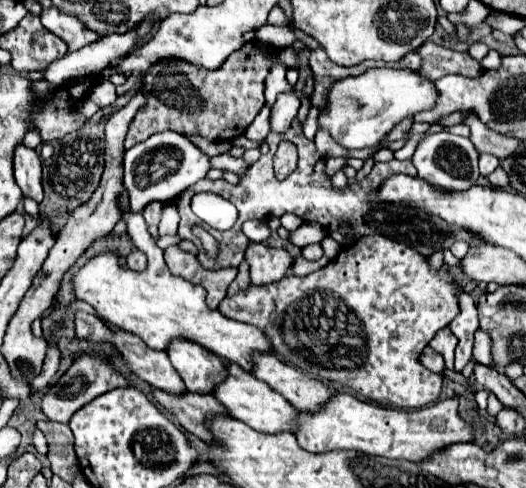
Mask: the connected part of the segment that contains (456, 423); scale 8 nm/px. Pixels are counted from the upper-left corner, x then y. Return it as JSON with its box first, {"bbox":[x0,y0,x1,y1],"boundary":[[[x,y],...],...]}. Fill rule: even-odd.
{"bbox":[297,392,473,464],"boundary":[[[339,392],[333,402],[317,414],[299,414],[297,442],[307,452],[327,452],[333,448],[361,450],[363,454],[383,456],[391,460],[407,460],[421,464],[429,460],[435,452],[445,450],[457,442],[473,442],[473,426],[467,424],[457,414],[457,398],[435,402],[427,408],[401,410],[401,408],[383,408],[373,402],[359,400],[351,394]]]}

